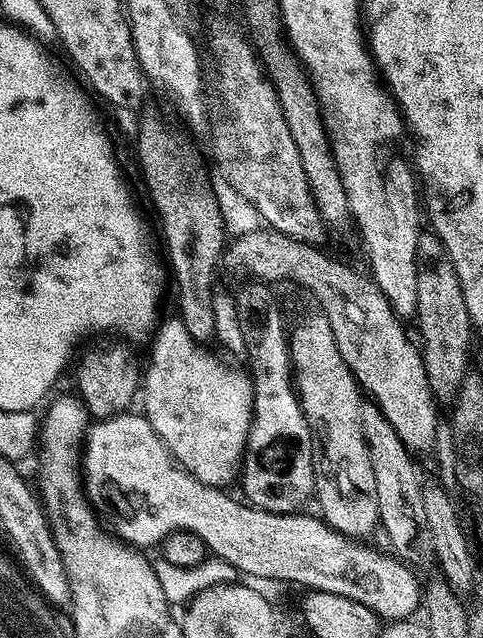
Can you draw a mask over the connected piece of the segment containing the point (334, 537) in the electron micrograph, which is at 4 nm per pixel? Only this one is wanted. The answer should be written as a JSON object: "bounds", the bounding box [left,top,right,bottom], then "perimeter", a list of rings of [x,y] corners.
{"bounds":[83,411,422,622],"perimeter":[[[126,411],[118,415],[118,417],[107,417],[98,420],[88,430],[83,446],[83,484],[89,498],[89,504],[93,506],[94,510],[102,518],[109,517],[110,522],[108,521],[108,524],[111,526],[112,532],[128,545],[134,546],[142,551],[149,551],[152,545],[153,548],[160,546],[161,542],[172,535],[176,529],[179,531],[191,531],[203,539],[206,550],[212,556],[231,563],[231,566],[237,569],[238,574],[245,576],[246,573],[249,577],[262,577],[265,581],[295,581],[306,585],[304,588],[309,591],[327,591],[328,593],[335,593],[337,595],[347,595],[349,599],[355,599],[357,603],[363,603],[363,607],[371,607],[371,611],[375,611],[377,616],[386,622],[403,621],[412,618],[416,614],[413,612],[418,612],[419,606],[422,604],[422,582],[417,582],[416,575],[411,571],[413,569],[400,557],[390,555],[388,552],[386,552],[387,554],[380,553],[379,550],[372,549],[371,546],[367,545],[369,543],[362,543],[360,540],[353,540],[347,534],[341,534],[339,531],[330,527],[320,516],[314,515],[314,517],[308,517],[308,512],[305,511],[272,513],[269,510],[258,509],[244,500],[239,499],[239,501],[236,501],[229,494],[229,491],[226,491],[224,488],[215,485],[204,485],[196,475],[189,473],[184,466],[174,460],[173,454],[169,452],[168,446],[165,445],[163,439],[155,431],[155,427],[140,412]]]}

